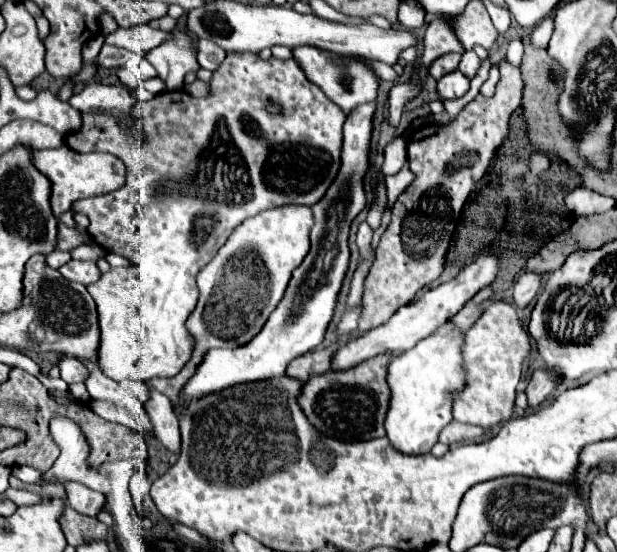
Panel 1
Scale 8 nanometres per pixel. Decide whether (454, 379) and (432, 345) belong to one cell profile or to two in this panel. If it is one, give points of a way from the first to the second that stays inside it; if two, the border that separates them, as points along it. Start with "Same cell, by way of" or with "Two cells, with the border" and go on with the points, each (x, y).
Same cell, by way of (439, 363)

